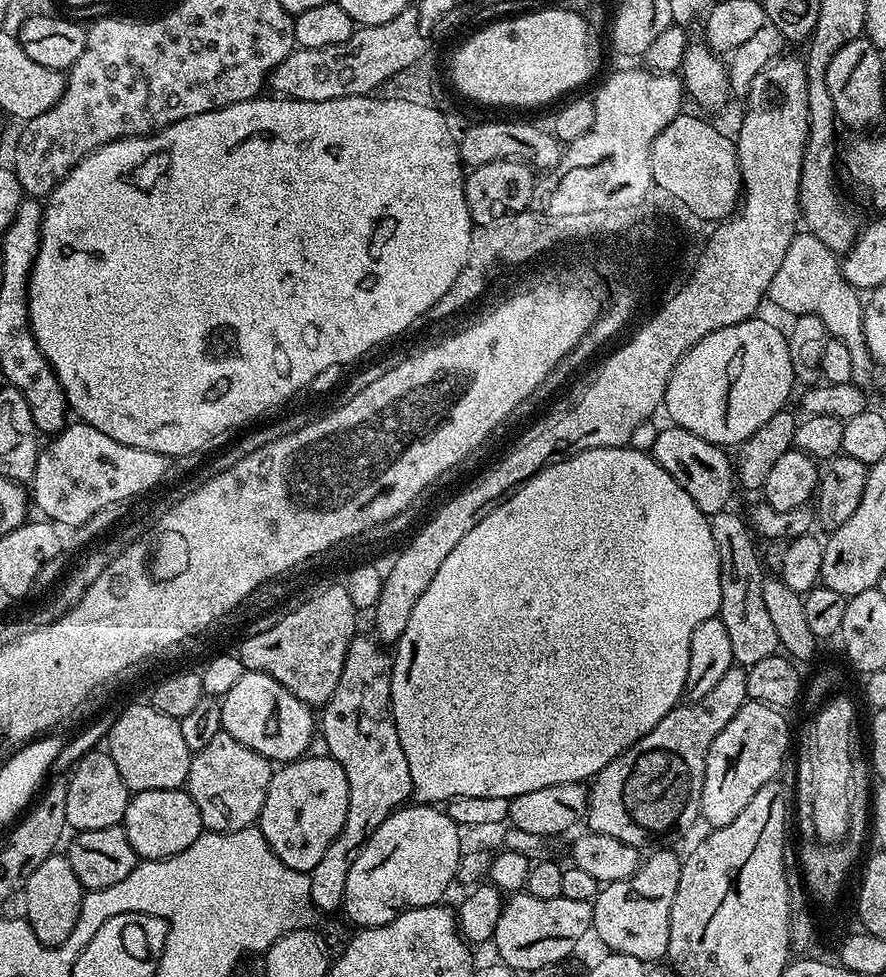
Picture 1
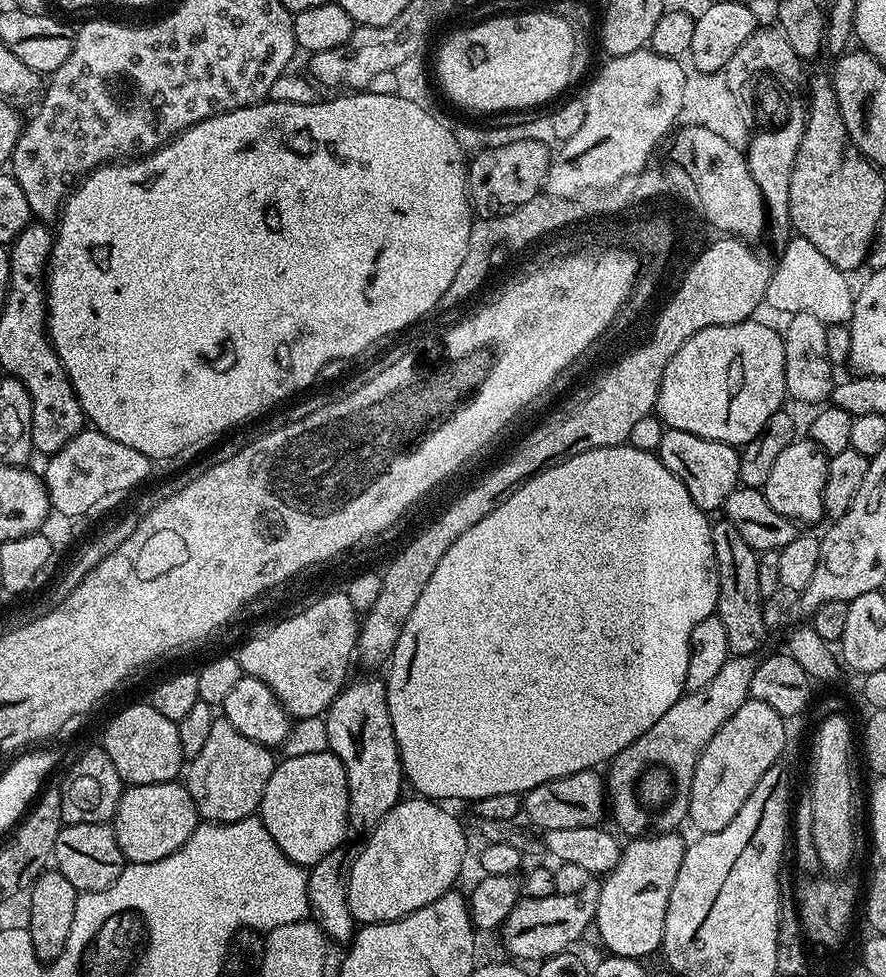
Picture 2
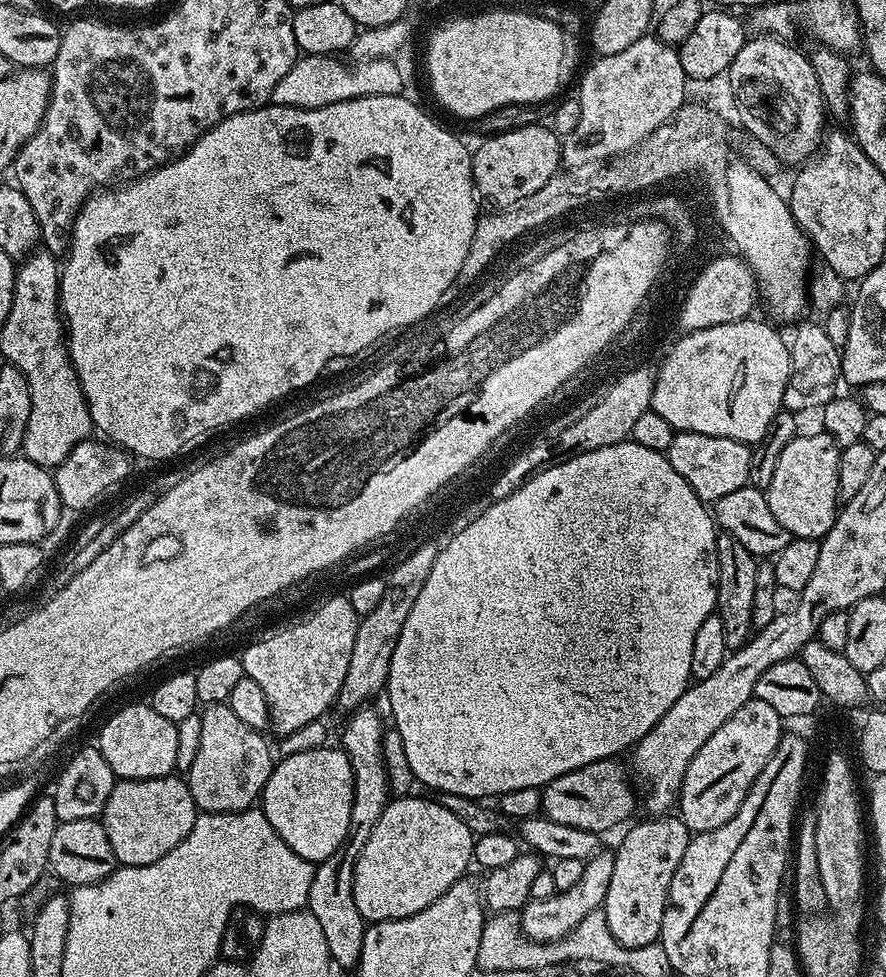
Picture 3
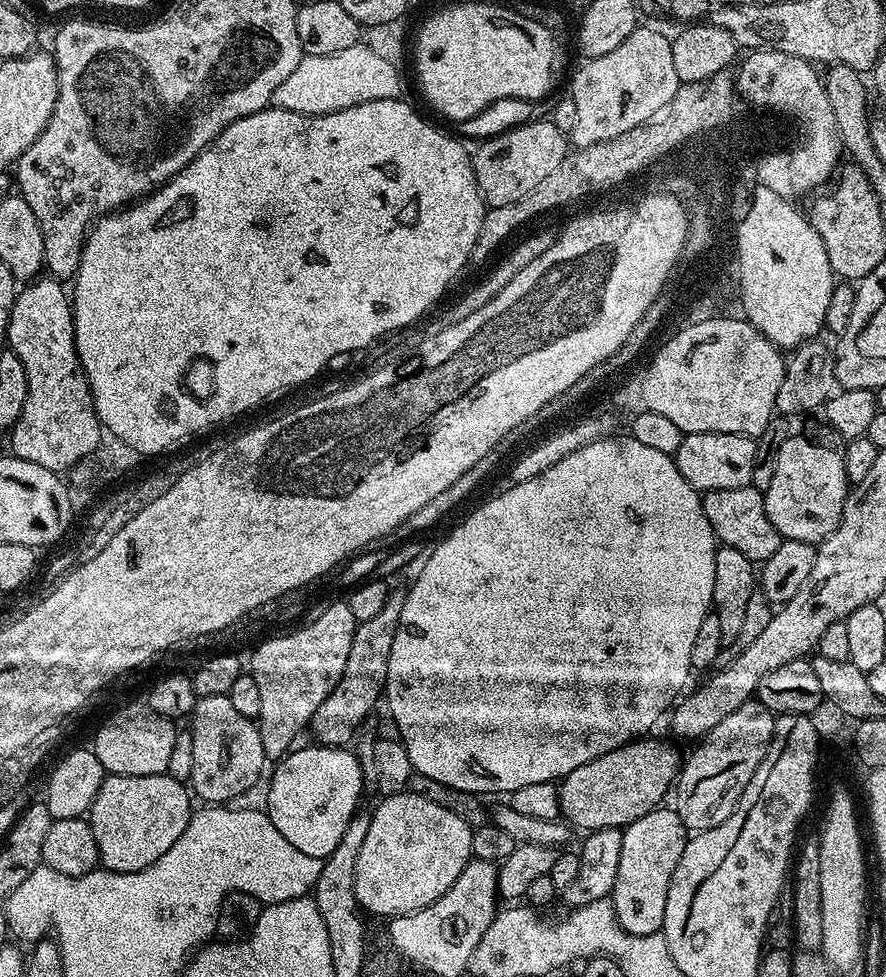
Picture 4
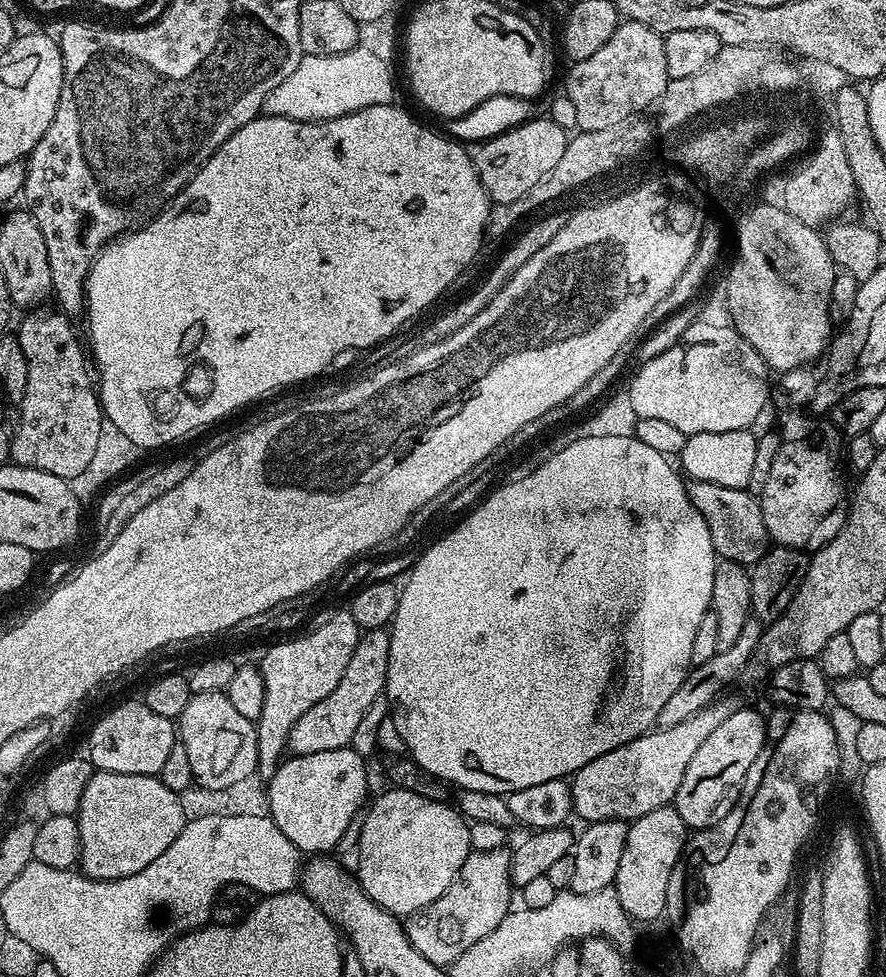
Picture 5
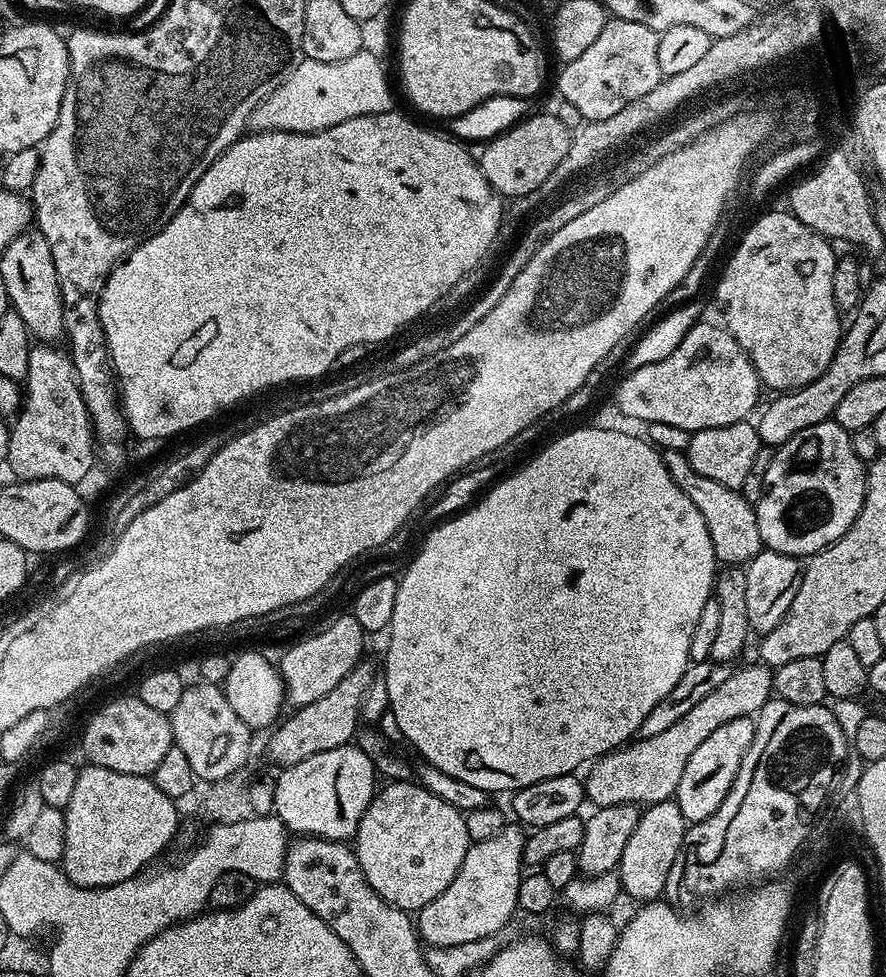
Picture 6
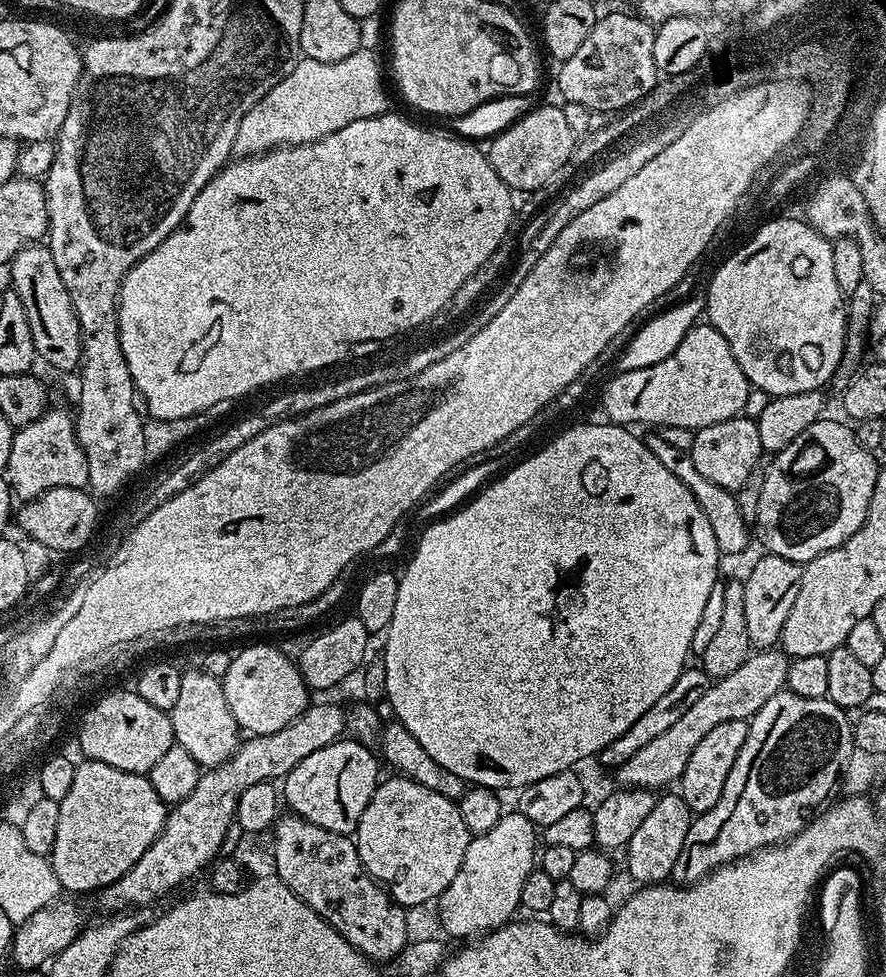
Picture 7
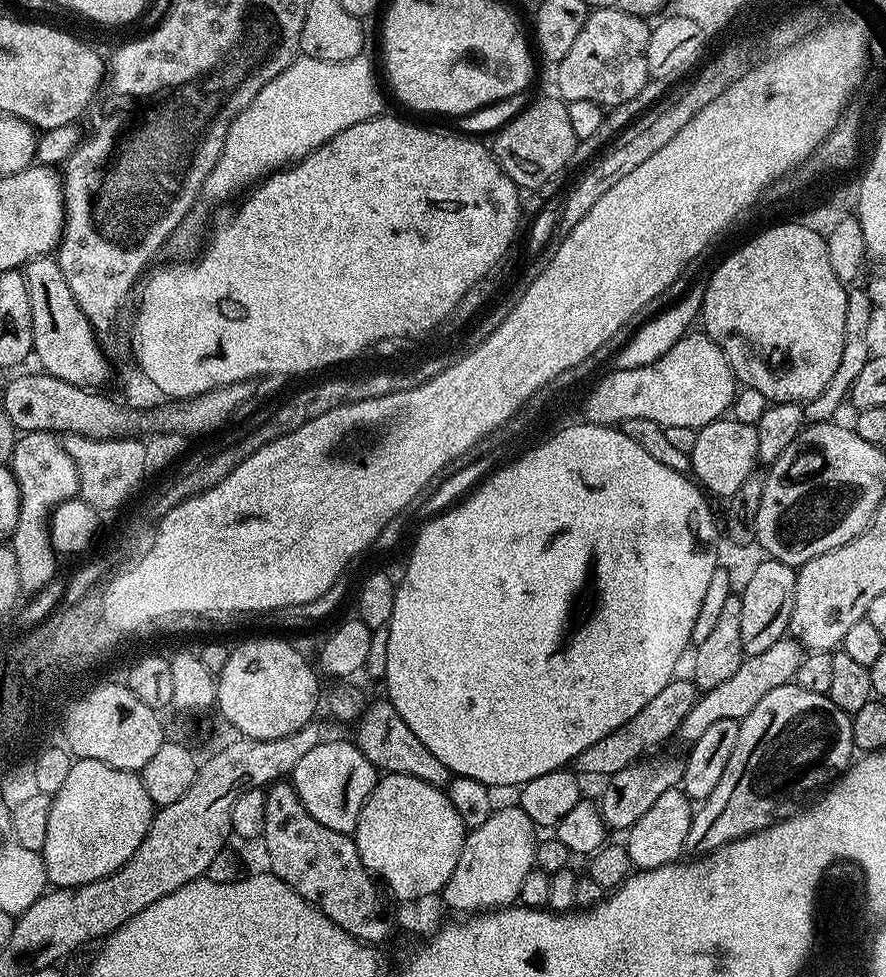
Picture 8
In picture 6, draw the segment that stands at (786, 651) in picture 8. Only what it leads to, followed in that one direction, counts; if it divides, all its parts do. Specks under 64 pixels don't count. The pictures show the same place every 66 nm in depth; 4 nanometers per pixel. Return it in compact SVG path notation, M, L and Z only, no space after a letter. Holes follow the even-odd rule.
M763 662L755 663L733 670L730 678L726 678L726 682L722 682L722 686L718 686L718 690L710 690L710 694L706 694L706 698L702 698L702 702L696 703L690 711L682 714L682 718L678 718L678 722L674 722L674 726L662 730L662 734L654 734L654 738L633 739L623 748L615 748L613 752L608 752L595 761L587 769L588 776L586 775L584 780L584 794L587 803L589 805L592 803L592 806L596 808L605 808L619 804L647 806L673 799L678 790L678 782L682 782L682 770L686 770L686 762L690 758L690 754L694 754L694 750L698 750L698 746L702 746L702 742L706 742L706 738L710 738L710 734L714 734L714 730L718 730L718 726L722 726L722 722L731 722L733 718L743 716L755 717L762 710L765 702L773 699L773 669Z

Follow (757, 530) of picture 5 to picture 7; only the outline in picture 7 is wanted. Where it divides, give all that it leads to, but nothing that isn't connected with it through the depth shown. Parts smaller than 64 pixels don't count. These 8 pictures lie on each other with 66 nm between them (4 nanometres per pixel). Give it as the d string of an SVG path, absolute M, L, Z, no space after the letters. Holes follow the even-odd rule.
M659 431L649 432L652 433L643 437L645 446L650 450L650 454L654 454L654 458L658 458L658 462L662 462L662 466L666 466L666 470L670 470L674 480L682 482L690 490L690 494L697 497L696 504L702 506L702 514L706 514L706 522L710 522L710 530L714 530L714 542L718 542L718 550L725 557L736 556L739 552L746 551L750 524L745 520L742 510L738 510L736 494L727 492L725 488L708 481L707 478L702 478L702 474L698 474L694 467L691 452L676 449L671 442L666 442L666 438L660 436Z

